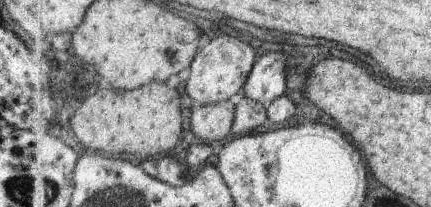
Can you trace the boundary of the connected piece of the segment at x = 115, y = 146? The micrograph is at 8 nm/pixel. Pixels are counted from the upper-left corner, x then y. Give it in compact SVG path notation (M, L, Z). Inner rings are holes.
M152 82L148 86L132 90L130 92L114 92L114 90L100 90L92 98L86 98L84 104L78 108L70 124L78 136L78 140L88 148L97 152L106 152L107 155L134 154L140 156L143 161L158 159L174 153L180 146L178 142L183 140L184 120L182 120L182 100L178 90L168 88L164 82Z

